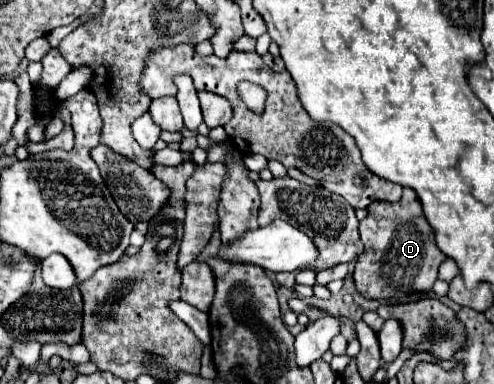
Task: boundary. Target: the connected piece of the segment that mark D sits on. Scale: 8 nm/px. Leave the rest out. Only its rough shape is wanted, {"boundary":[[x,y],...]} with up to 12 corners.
{"boundary":[[417,194],[373,202],[353,272],[367,298],[431,290],[445,254]]}

